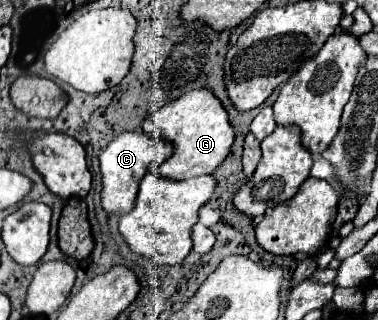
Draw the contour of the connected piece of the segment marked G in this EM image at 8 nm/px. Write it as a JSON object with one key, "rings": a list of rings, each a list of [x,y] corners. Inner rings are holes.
{"rings":[[[195,88],[191,92],[185,92],[177,100],[169,102],[157,112],[155,120],[147,120],[143,124],[143,130],[175,144],[173,156],[163,164],[159,164],[157,174],[177,180],[213,174],[213,170],[227,158],[235,142],[229,114],[223,108],[221,100],[217,100],[217,96],[209,88]]]}

